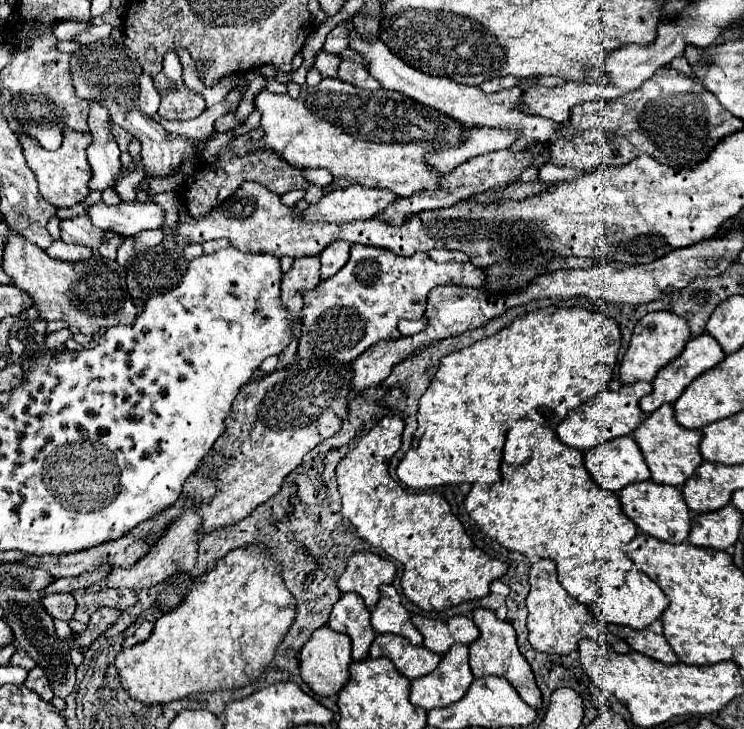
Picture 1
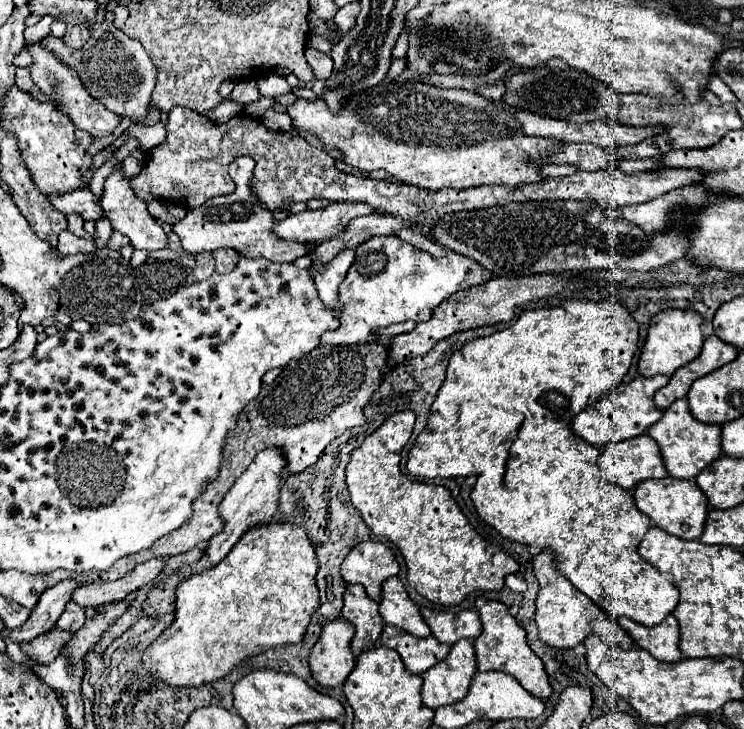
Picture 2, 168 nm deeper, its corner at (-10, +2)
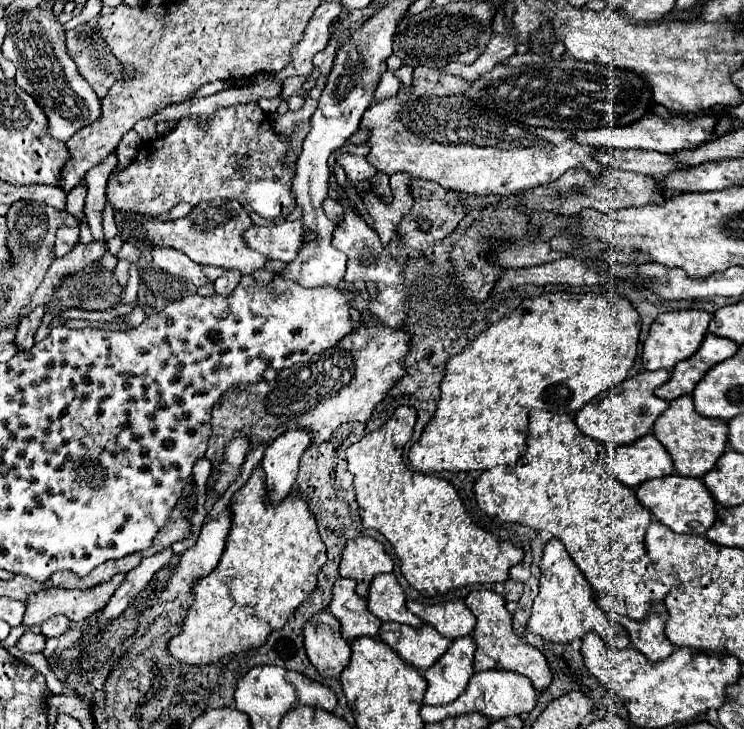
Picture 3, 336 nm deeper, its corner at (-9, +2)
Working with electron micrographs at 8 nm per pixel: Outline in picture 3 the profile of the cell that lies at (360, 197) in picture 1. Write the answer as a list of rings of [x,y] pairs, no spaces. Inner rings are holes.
[[[303,220],[283,222],[275,226],[253,226],[245,232],[245,242],[271,260],[291,262],[305,246]]]

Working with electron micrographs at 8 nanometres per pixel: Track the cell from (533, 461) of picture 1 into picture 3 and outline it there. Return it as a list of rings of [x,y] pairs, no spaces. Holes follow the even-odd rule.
[[[537,408],[537,410],[533,410],[533,412],[527,414],[527,428],[525,428],[523,434],[517,434],[517,436],[515,436],[515,446],[513,446],[513,450],[515,450],[515,456],[517,456],[517,460],[515,460],[513,466],[503,468],[501,474],[499,474],[499,470],[485,470],[485,472],[479,476],[479,480],[475,482],[473,492],[475,492],[475,498],[477,498],[479,508],[481,508],[487,516],[497,518],[497,520],[501,520],[501,522],[515,522],[515,524],[529,526],[529,528],[533,528],[533,530],[547,530],[547,532],[551,532],[553,538],[557,538],[557,540],[563,542],[565,550],[569,552],[569,556],[573,558],[573,562],[579,566],[579,570],[585,574],[585,578],[587,578],[587,582],[591,584],[593,592],[595,592],[595,594],[601,592],[601,600],[597,600],[597,604],[599,604],[607,614],[623,614],[623,616],[629,616],[629,618],[633,618],[633,620],[647,620],[647,618],[649,618],[649,612],[651,612],[651,606],[653,606],[655,602],[663,602],[665,596],[679,586],[679,580],[673,578],[673,576],[667,576],[667,574],[665,574],[665,576],[659,576],[657,570],[653,568],[653,564],[647,560],[647,556],[645,556],[645,546],[643,546],[643,536],[645,536],[645,530],[647,530],[647,526],[649,526],[649,522],[651,522],[651,512],[649,512],[645,506],[639,504],[639,500],[635,498],[635,490],[631,490],[631,488],[619,484],[619,480],[615,480],[615,476],[607,476],[607,472],[603,472],[603,460],[607,458],[605,446],[599,444],[599,442],[595,442],[595,440],[591,440],[589,436],[581,434],[579,428],[575,426],[573,416],[543,412],[543,408]]]

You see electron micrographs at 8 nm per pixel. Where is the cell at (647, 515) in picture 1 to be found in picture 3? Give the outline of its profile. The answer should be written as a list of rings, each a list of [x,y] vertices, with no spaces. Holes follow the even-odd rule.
[[[671,474],[667,478],[647,480],[635,492],[637,500],[649,508],[655,518],[677,534],[703,536],[703,532],[707,532],[707,528],[711,528],[715,522],[715,500],[699,478],[683,478],[679,474]]]

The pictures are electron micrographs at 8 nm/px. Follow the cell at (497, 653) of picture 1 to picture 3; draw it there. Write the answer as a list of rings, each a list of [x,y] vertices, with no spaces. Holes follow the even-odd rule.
[[[473,590],[467,600],[467,608],[475,614],[477,626],[473,630],[473,640],[477,644],[475,652],[475,672],[481,670],[511,670],[531,680],[537,692],[543,692],[551,684],[551,670],[545,656],[531,644],[523,642],[511,628],[511,614],[505,608],[505,598],[491,590]]]

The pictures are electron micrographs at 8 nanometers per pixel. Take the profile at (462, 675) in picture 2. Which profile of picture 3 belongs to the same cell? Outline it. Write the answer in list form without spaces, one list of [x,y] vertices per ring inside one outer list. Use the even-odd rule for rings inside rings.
[[[471,636],[455,638],[449,650],[425,670],[423,676],[427,680],[427,692],[423,702],[441,706],[457,700],[473,676],[473,654],[475,642]]]

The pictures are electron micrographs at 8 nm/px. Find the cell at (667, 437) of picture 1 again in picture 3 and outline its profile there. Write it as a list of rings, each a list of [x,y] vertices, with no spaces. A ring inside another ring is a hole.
[[[679,396],[679,400],[669,402],[667,412],[659,416],[659,420],[653,426],[653,436],[667,448],[667,452],[673,458],[675,472],[679,476],[693,476],[701,478],[707,474],[719,456],[727,448],[727,422],[713,420],[713,418],[703,418],[701,414],[695,412],[691,396]]]

